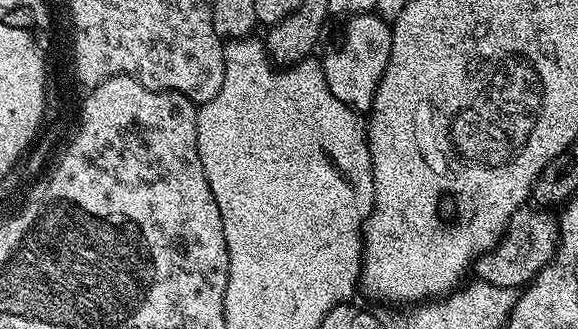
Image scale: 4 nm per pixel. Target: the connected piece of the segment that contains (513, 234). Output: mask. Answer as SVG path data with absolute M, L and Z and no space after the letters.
M526 206L516 212L509 219L504 234L497 245L482 256L476 257L476 279L491 286L507 287L514 290L528 285L537 273L545 269L545 265L557 253L559 243L559 220L549 210L538 210L533 206Z

